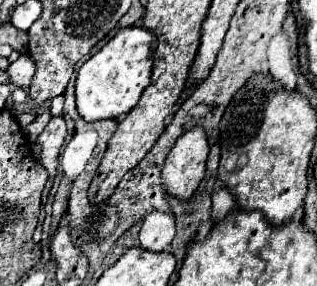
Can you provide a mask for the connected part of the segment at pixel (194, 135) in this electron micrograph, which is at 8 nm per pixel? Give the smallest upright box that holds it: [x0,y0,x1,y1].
[162,126,208,200]

